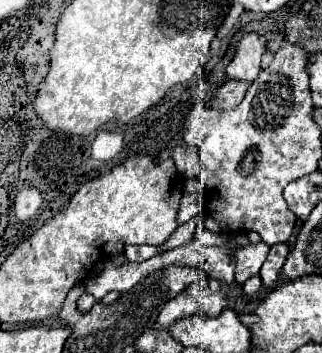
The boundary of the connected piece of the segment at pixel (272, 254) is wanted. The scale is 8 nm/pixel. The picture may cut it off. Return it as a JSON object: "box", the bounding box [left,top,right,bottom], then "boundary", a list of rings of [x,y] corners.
{"box":[259,244,290,287],"boundary":[[[274,244],[274,246],[270,248],[268,258],[266,258],[266,262],[264,262],[259,272],[265,287],[272,287],[276,280],[278,280],[288,252],[290,252],[288,244]]]}

